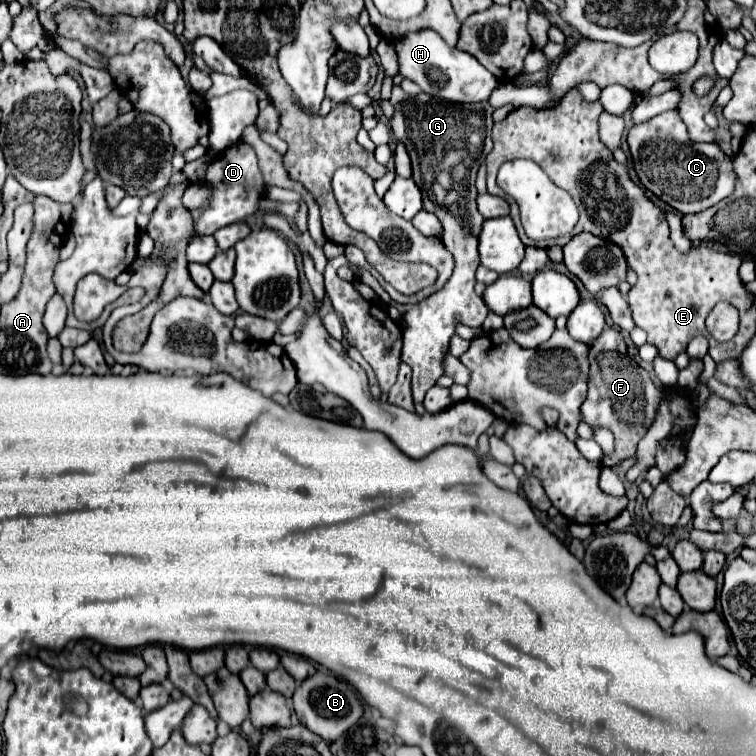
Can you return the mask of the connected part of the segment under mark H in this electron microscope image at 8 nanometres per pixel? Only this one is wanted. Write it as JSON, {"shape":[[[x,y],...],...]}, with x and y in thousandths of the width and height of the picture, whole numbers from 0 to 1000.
{"shape":[[[567,37],[538,42],[528,53],[522,53],[522,69],[528,74],[528,98],[533,103],[557,114],[562,124],[570,124],[594,135],[604,135],[604,138],[639,135],[647,130],[652,116],[660,114],[657,103],[652,103],[652,98],[647,98],[631,82],[631,77],[604,66],[602,61],[594,61],[575,40],[567,40]]]}

